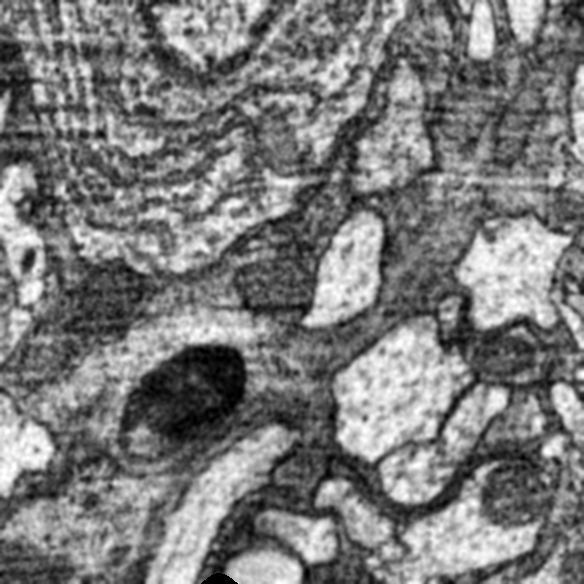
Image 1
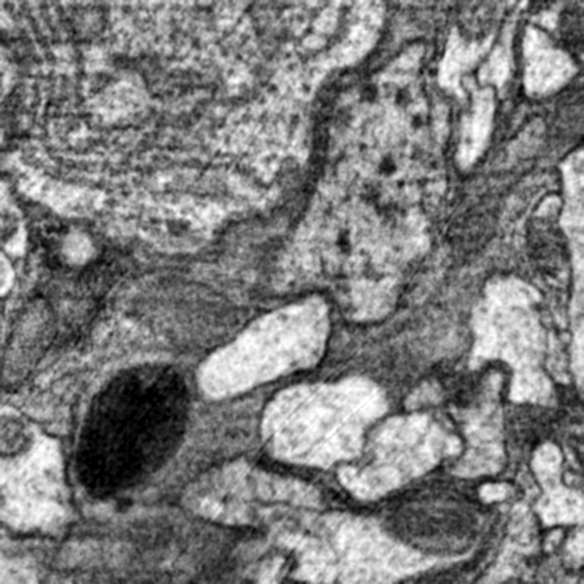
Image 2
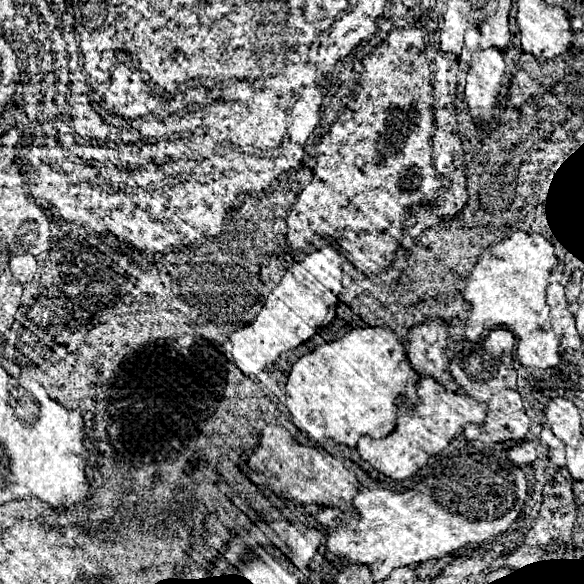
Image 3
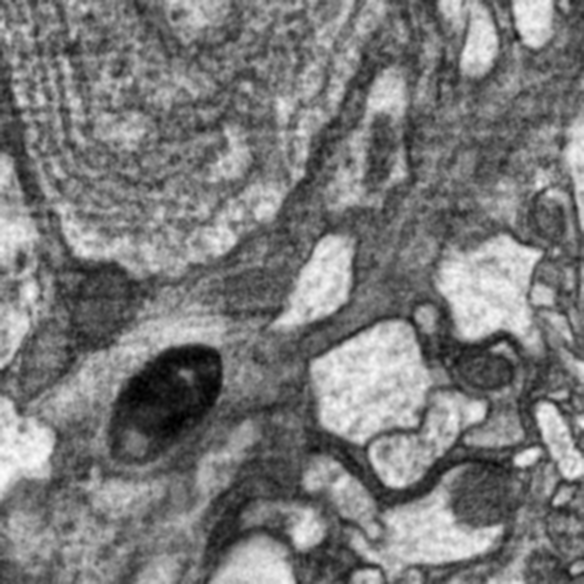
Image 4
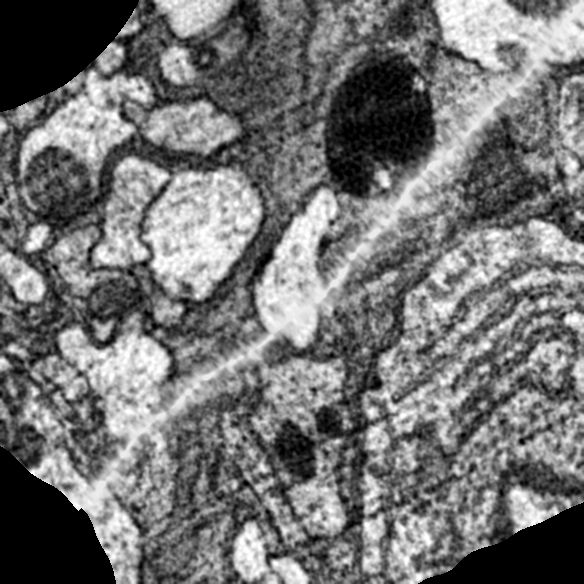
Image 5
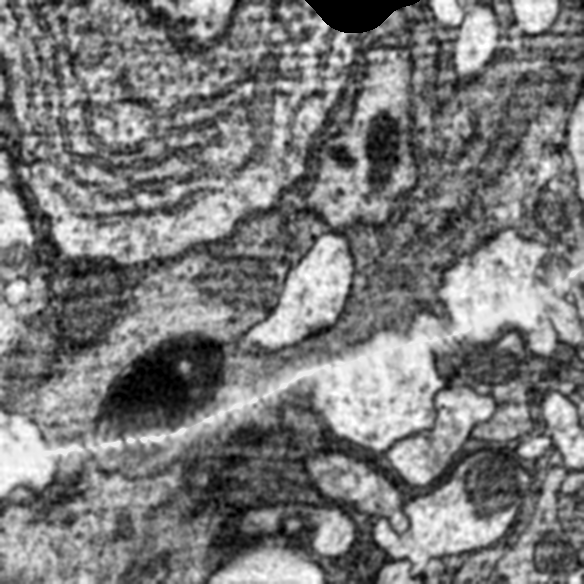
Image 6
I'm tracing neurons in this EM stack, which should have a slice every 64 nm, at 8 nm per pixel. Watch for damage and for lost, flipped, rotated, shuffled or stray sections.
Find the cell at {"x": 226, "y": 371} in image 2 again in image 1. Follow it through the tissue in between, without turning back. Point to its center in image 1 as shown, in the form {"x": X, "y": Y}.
{"x": 349, "y": 277}

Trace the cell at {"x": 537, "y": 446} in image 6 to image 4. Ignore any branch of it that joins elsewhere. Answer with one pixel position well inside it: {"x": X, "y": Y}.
{"x": 531, "y": 457}

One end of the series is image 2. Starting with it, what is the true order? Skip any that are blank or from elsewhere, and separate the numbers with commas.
2, 3, 5, 6, 4, 1

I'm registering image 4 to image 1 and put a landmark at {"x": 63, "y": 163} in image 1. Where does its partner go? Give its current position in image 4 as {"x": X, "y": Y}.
{"x": 44, "y": 162}

